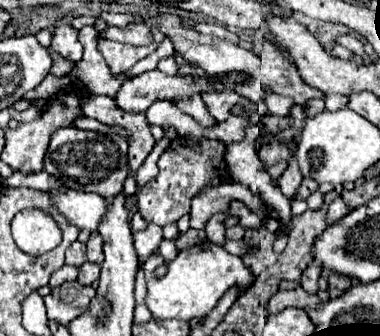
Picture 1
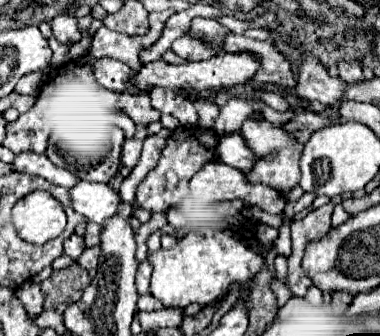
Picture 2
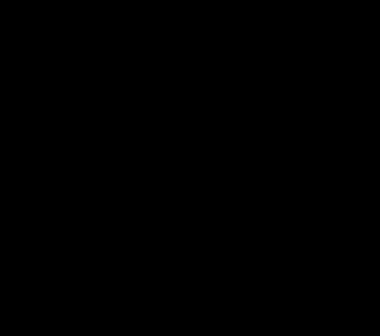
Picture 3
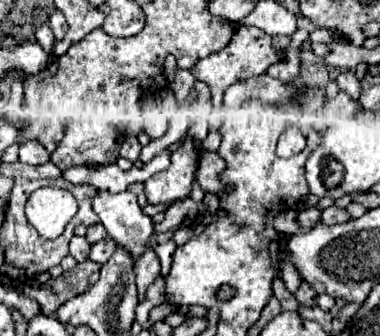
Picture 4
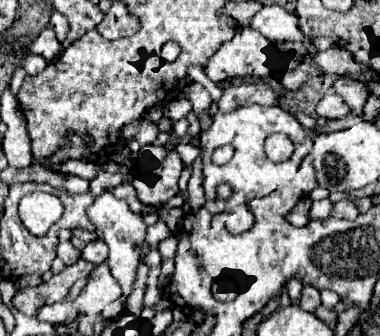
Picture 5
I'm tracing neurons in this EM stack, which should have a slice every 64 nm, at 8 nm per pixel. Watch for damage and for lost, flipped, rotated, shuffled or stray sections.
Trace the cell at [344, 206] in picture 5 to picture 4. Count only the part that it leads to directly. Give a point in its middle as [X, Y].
[334, 215]

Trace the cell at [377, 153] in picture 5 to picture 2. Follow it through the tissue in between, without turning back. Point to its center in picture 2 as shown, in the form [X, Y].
[339, 159]

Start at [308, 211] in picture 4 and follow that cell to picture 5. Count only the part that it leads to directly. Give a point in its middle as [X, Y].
[321, 210]

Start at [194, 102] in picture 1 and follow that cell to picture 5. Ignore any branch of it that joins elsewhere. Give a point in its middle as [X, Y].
[200, 97]

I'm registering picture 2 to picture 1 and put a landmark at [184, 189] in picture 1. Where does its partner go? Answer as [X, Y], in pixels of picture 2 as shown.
[183, 177]

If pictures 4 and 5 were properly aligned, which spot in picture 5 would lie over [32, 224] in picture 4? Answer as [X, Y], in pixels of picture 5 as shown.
[21, 228]

